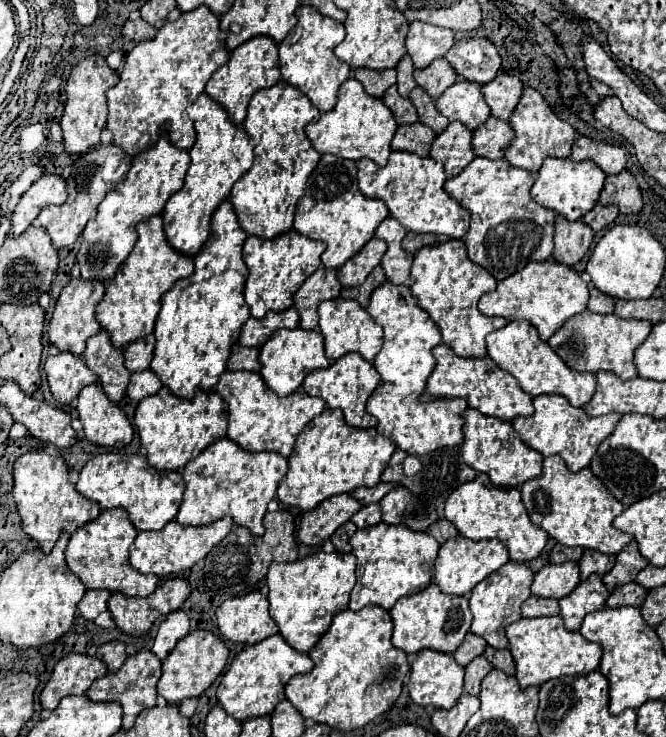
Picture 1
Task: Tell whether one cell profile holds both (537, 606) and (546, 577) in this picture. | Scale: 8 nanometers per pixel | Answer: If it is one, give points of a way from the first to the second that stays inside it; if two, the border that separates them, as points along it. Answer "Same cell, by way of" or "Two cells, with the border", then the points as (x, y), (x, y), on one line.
Two cells, with the border (531, 594), (537, 595), (538, 597), (559, 600)

